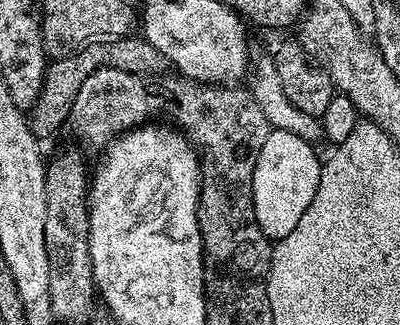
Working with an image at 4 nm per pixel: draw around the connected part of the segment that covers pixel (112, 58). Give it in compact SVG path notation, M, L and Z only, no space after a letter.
M128 36L125 38L112 38L101 42L90 42L75 54L67 54L64 58L56 58L47 67L47 74L43 77L43 87L39 99L29 110L29 125L36 139L44 140L50 134L68 125L73 100L77 100L77 92L81 92L81 84L93 76L93 72L113 68L121 72L129 72L140 76L159 76L163 69L168 69L169 63L153 44L149 44L142 36Z

